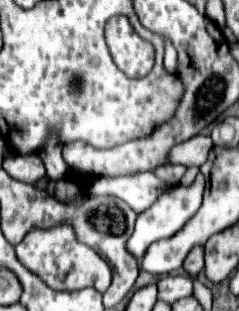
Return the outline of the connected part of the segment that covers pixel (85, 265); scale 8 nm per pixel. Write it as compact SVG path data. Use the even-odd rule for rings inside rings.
M57 226L53 230L33 230L21 244L17 244L19 260L37 276L45 280L53 290L81 290L87 286L105 292L111 284L109 264L87 244L81 244L69 226Z

